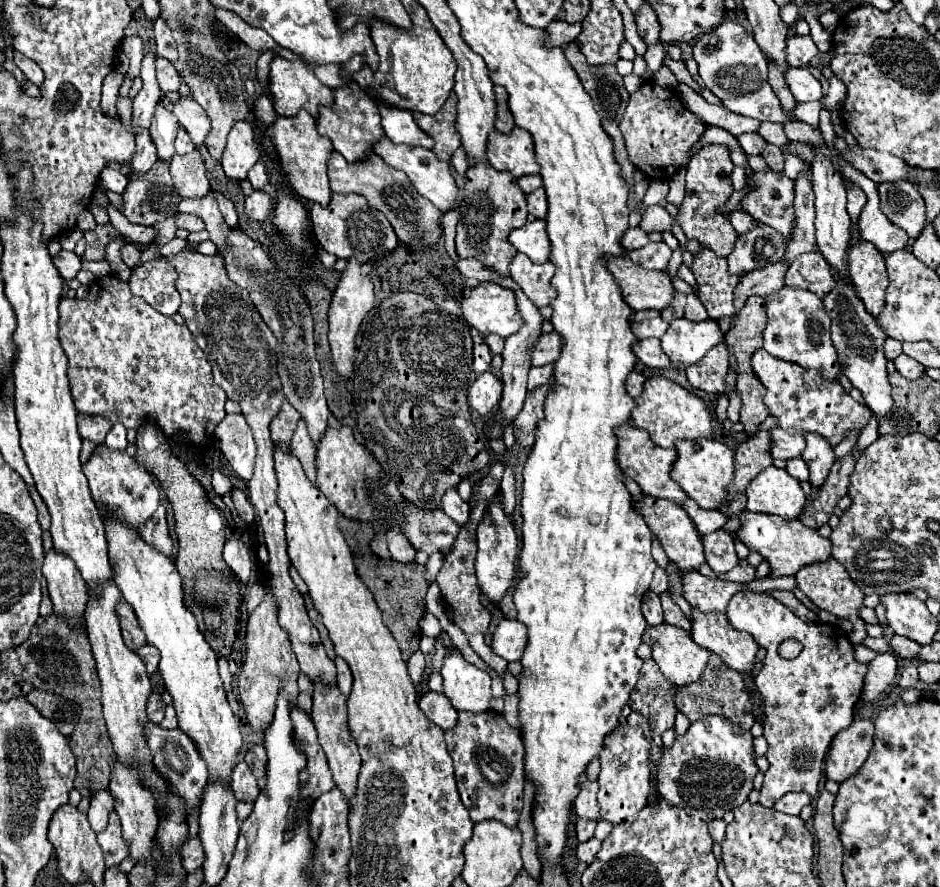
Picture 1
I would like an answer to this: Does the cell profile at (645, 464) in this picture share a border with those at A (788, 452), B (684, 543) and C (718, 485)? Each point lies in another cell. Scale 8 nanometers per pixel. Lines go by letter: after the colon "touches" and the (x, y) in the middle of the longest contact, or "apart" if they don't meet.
A: apart
B: touches (663, 498)
C: touches (674, 479)

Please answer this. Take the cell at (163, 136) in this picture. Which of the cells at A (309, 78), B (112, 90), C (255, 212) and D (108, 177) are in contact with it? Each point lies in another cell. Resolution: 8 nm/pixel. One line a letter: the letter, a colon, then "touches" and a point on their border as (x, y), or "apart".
A: apart
B: apart
C: apart
D: apart

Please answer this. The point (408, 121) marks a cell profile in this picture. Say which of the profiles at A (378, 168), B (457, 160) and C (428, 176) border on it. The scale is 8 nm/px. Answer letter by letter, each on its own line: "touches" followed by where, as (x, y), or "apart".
A: apart
B: apart
C: touches (407, 144)

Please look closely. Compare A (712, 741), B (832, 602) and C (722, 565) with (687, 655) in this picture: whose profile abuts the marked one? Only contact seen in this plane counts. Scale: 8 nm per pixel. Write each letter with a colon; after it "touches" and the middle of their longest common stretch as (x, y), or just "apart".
A: apart
B: apart
C: apart

